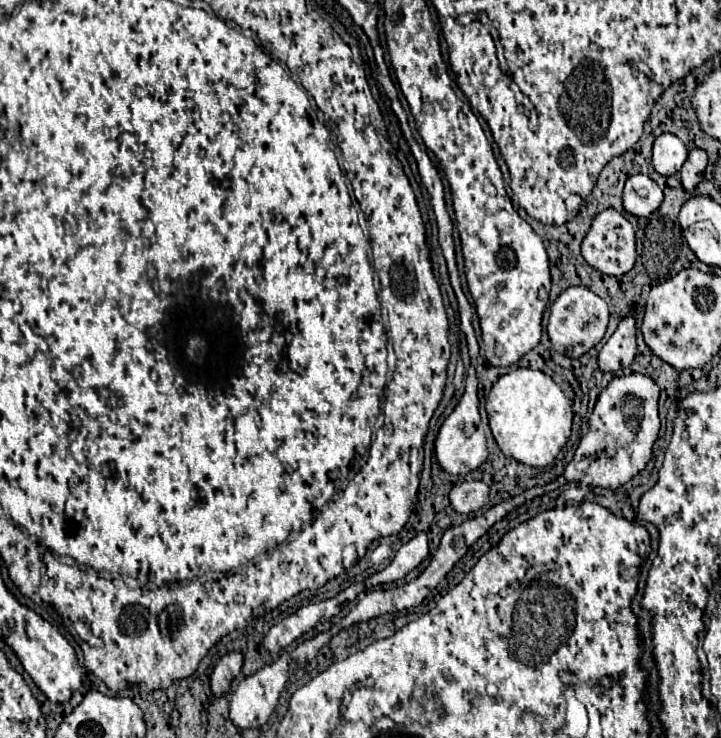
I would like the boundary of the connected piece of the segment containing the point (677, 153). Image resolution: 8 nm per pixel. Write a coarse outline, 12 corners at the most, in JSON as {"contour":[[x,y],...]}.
{"contour":[[674,134],[654,142],[652,166],[662,176],[676,174],[688,148]]}

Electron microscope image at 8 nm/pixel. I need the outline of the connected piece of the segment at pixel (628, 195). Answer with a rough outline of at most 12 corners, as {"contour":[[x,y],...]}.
{"contour":[[636,174],[626,180],[624,210],[648,218],[662,204],[658,184]]}

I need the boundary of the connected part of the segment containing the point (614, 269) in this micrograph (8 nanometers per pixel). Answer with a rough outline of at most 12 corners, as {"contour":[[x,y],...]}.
{"contour":[[614,208],[594,218],[582,256],[602,274],[636,262],[632,224]]}

